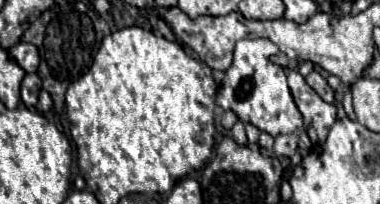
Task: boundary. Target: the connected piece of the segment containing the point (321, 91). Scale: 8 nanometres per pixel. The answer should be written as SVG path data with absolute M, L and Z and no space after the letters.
M312 71L312 73L306 77L306 83L308 83L326 103L332 103L332 101L334 101L334 91L332 91L332 87L326 83L326 79L324 79L320 73Z

